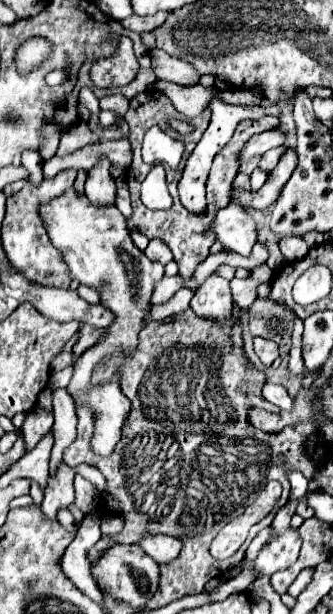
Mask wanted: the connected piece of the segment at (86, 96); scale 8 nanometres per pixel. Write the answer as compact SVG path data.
M82 88L80 90L80 104L86 106L90 112L100 112L100 106L98 106L98 98L92 94L90 88Z

